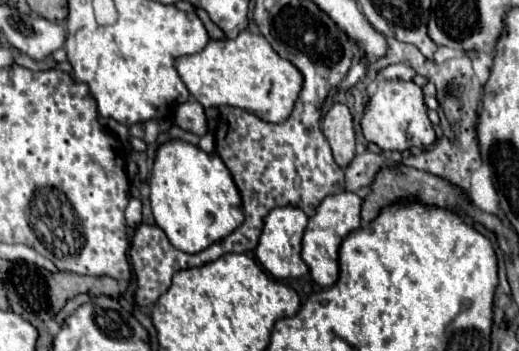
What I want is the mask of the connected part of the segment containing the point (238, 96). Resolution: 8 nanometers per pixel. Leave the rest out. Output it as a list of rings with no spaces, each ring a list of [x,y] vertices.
[[[242,31],[236,39],[210,41],[200,53],[180,57],[176,69],[190,95],[204,107],[240,107],[268,123],[286,121],[302,89],[302,73],[278,55],[264,35],[250,31]]]

